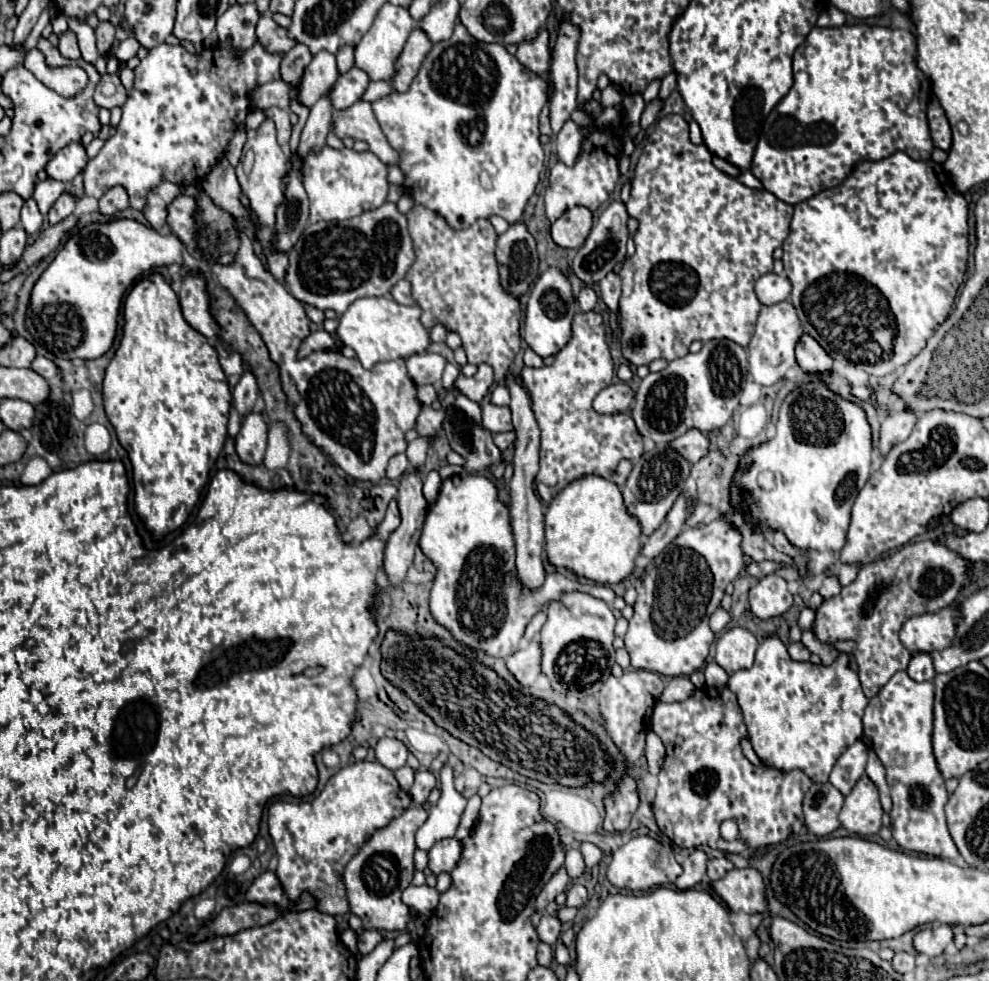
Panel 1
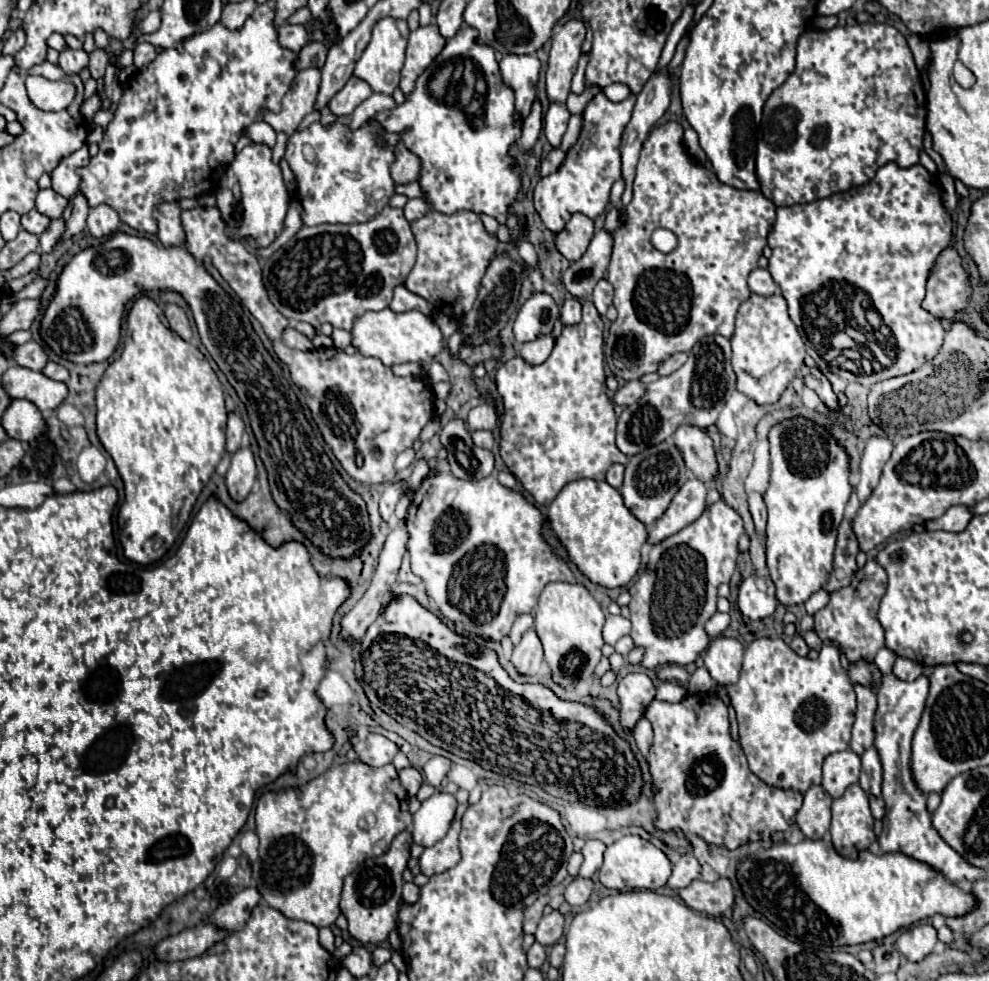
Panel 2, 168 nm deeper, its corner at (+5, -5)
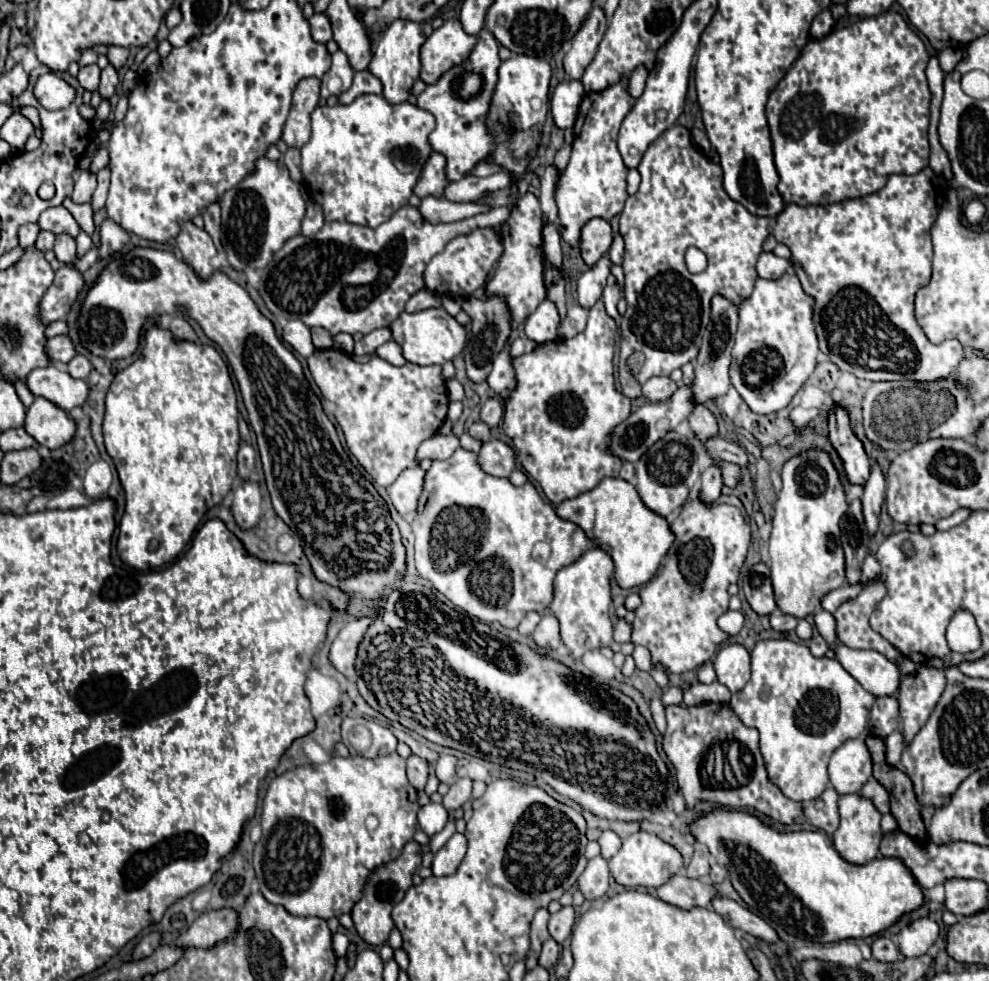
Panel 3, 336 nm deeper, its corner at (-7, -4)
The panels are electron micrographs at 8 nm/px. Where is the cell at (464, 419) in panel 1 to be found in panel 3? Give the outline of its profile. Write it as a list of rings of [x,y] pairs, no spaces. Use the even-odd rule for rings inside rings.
[[[490,439],[482,445],[478,453],[478,463],[486,473],[496,477],[508,477],[516,467],[512,447],[498,439]]]

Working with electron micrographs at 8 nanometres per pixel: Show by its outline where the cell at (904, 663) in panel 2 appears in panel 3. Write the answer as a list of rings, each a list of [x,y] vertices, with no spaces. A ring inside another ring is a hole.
[[[842,643],[834,647],[842,667],[872,695],[894,695],[898,689],[898,667],[878,651],[858,651]]]

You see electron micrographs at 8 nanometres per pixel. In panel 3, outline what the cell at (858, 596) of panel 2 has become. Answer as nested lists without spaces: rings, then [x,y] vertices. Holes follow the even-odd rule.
[[[872,581],[864,585],[862,593],[856,599],[840,605],[834,611],[834,617],[838,621],[838,639],[852,649],[874,649],[888,659],[898,659],[900,651],[882,635],[872,631],[868,623],[874,607],[882,601],[884,595],[886,595],[884,583]]]

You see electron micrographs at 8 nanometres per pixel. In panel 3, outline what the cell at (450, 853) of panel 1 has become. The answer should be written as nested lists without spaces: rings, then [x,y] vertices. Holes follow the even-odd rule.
[[[454,833],[448,839],[448,843],[438,853],[434,853],[434,861],[432,861],[434,875],[446,877],[446,875],[456,873],[464,855],[466,855],[466,837],[462,833]]]

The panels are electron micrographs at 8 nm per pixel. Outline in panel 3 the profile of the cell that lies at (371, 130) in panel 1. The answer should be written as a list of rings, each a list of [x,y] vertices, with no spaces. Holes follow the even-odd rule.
[[[432,153],[428,163],[424,165],[424,171],[420,175],[420,181],[414,187],[414,193],[424,199],[424,197],[444,197],[444,189],[448,187],[448,177],[446,177],[446,157],[440,153]]]

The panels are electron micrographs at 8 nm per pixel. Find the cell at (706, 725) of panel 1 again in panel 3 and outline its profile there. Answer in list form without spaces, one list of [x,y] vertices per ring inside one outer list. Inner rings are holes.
[[[706,703],[698,707],[684,707],[684,705],[672,705],[666,707],[666,719],[668,719],[668,731],[664,733],[662,747],[676,767],[676,777],[680,791],[686,799],[688,807],[694,807],[696,801],[708,801],[712,805],[728,807],[728,809],[756,809],[784,825],[794,823],[798,815],[802,815],[802,803],[796,803],[782,795],[782,791],[768,779],[766,767],[762,763],[762,753],[758,749],[758,731],[752,727],[746,727],[724,703]]]

